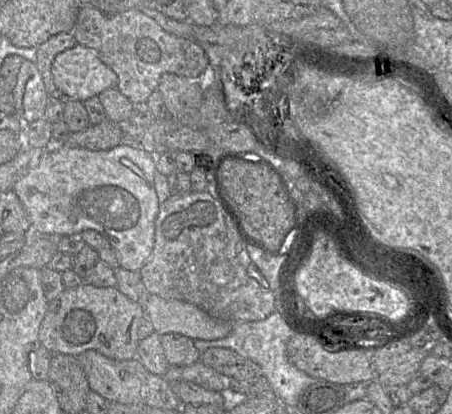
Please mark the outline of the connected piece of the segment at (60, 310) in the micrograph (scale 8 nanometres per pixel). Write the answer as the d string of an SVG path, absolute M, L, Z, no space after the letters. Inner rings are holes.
M84 283L66 289L52 302L40 325L39 340L51 354L78 357L86 350L96 350L107 358L136 358L139 345L138 329L145 317L144 308L121 293L117 287L95 287Z

